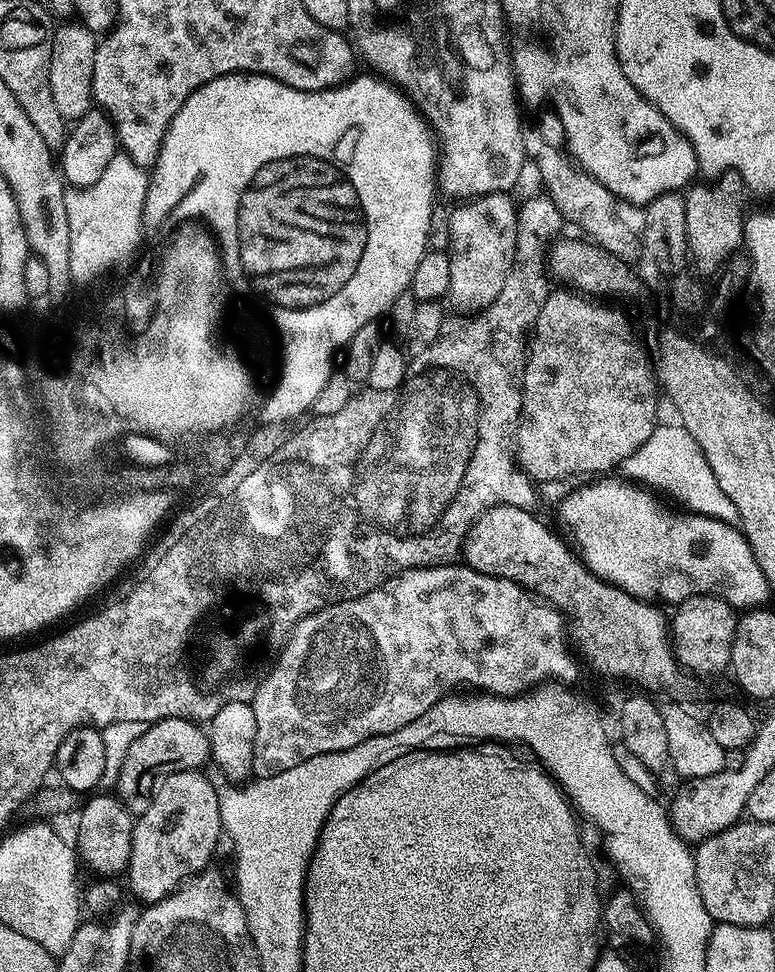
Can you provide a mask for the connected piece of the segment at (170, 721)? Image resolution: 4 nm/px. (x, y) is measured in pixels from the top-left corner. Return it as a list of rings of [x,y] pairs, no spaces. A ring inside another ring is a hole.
[[[166,718],[147,725],[141,732],[144,733],[134,737],[132,745],[125,750],[124,761],[120,764],[120,777],[117,775],[114,780],[115,795],[120,797],[133,817],[140,816],[148,809],[156,793],[156,785],[161,784],[167,776],[175,772],[203,769],[210,760],[207,731],[195,720]]]

